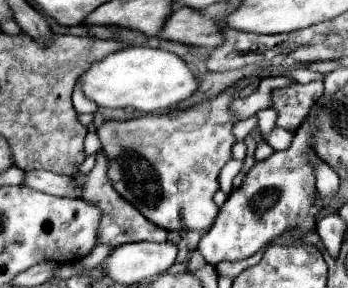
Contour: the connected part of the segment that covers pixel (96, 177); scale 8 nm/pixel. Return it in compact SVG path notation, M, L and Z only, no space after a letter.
M99 151L95 167L87 175L83 175L83 173L75 175L75 183L81 189L81 195L79 195L81 201L91 203L91 205L99 207L99 211L101 211L101 223L97 227L97 243L117 247L117 245L135 243L135 241L153 241L153 243L167 241L167 231L161 231L159 227L153 227L153 223L149 223L143 215L139 215L139 211L129 201L125 201L121 195L117 195L117 191L109 183L107 169L109 169L107 157Z

